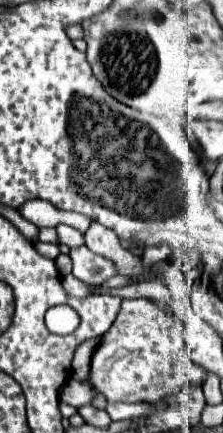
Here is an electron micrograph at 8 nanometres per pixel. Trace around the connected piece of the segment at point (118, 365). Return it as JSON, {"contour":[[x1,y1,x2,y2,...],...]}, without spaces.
{"contour":[[124,299,122,309,112,323,112,327,102,335,102,341,96,345,92,359,90,359,90,373,88,381,66,381,60,387,60,401,72,407,84,407,90,405,96,393,104,395,108,403,158,403,170,395,176,395,182,391,184,385,202,385,206,377,206,369,202,365,196,365,188,357,188,349,184,345,184,323,170,311,162,309,152,299]]}

